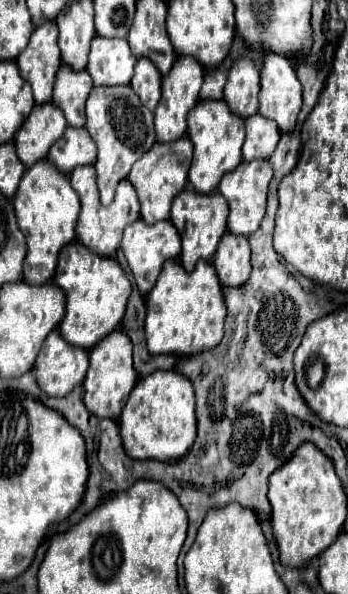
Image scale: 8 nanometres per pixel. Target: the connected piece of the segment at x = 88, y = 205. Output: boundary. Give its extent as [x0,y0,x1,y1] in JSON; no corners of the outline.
[69,165,139,257]

